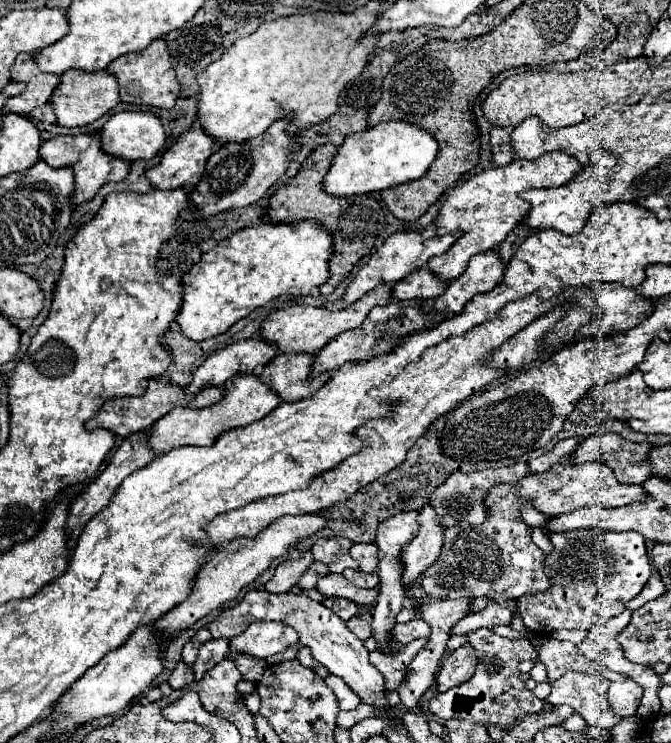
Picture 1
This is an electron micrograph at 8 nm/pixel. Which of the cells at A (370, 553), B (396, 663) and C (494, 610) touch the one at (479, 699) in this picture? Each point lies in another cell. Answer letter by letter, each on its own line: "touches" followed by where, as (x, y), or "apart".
A: apart
B: apart
C: touches (479, 628)

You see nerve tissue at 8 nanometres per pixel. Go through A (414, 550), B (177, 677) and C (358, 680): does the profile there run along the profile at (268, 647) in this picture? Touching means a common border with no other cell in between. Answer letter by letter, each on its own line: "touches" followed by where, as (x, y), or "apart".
A: apart
B: apart
C: touches (269, 621)

